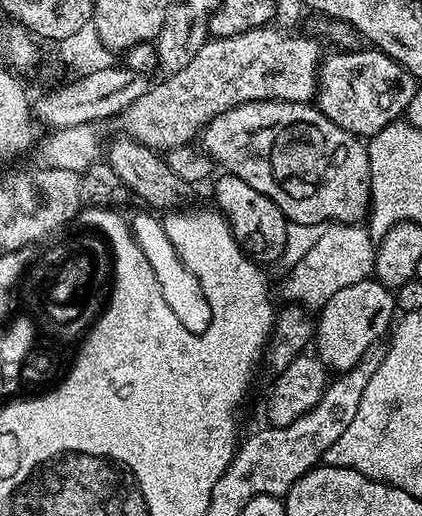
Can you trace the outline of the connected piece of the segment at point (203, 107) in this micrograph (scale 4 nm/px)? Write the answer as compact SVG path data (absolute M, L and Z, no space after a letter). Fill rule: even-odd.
M265 27L263 29L255 29L254 31L246 31L242 35L230 35L229 37L214 37L204 42L202 48L194 55L194 59L190 59L190 63L186 63L186 67L182 67L182 71L167 74L161 85L153 84L146 90L137 101L133 101L121 112L118 118L118 124L121 125L123 132L129 137L133 137L138 143L142 143L146 147L157 151L167 151L178 147L179 145L187 145L193 139L192 136L199 134L204 126L210 123L210 119L214 119L218 115L222 115L222 111L230 111L234 107L238 107L247 101L306 101L311 102L318 93L318 65L314 60L308 61L308 49L312 53L316 53L320 49L320 45L316 41L312 41L308 45L308 41L300 33L291 33L288 29L276 29L277 27Z

